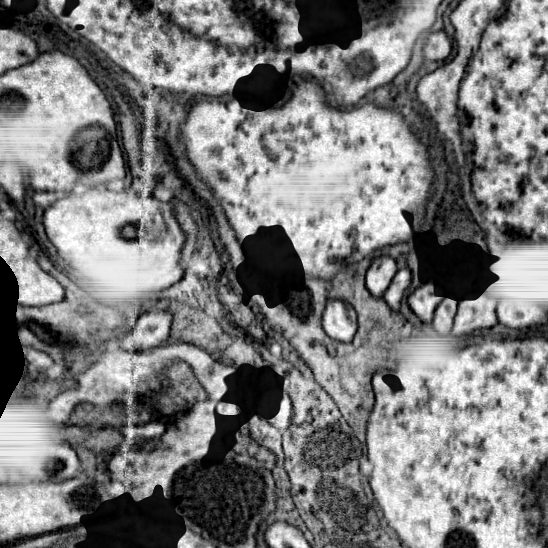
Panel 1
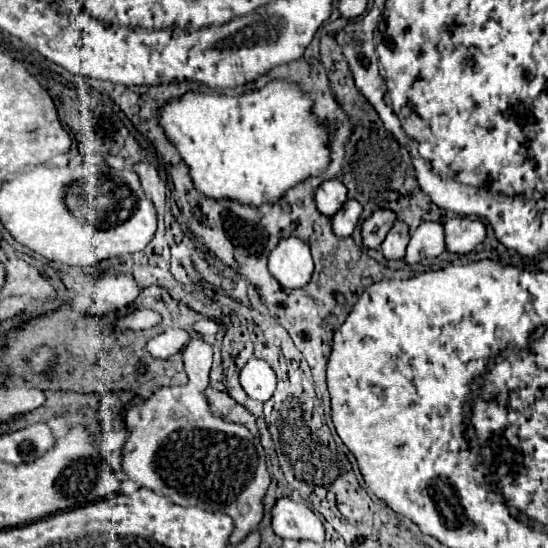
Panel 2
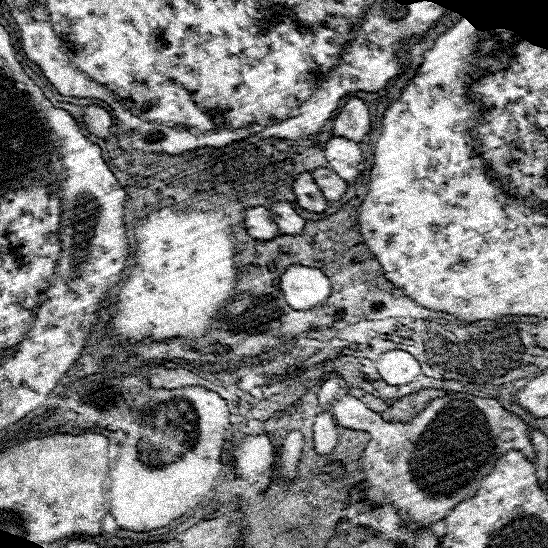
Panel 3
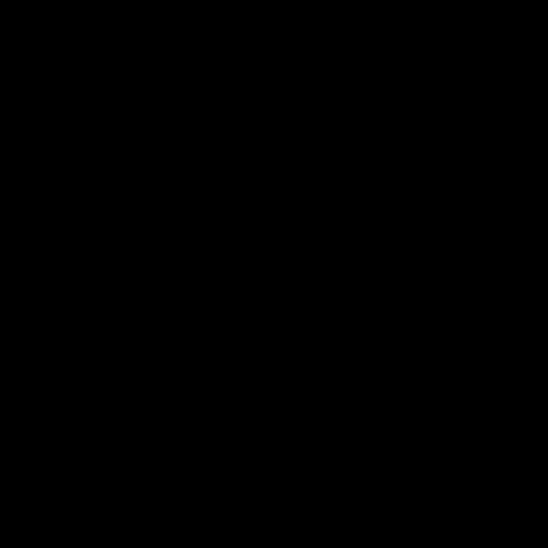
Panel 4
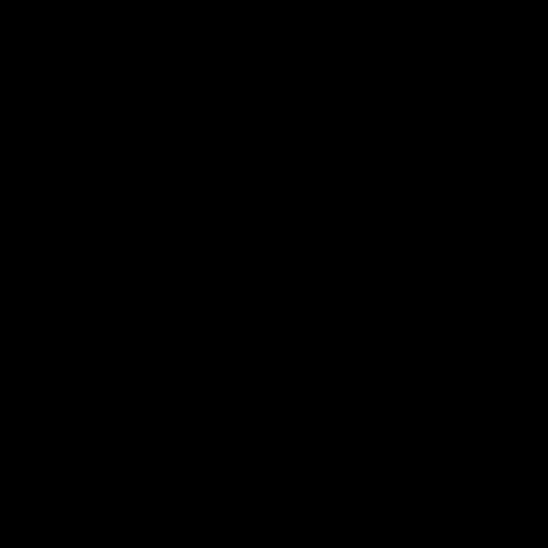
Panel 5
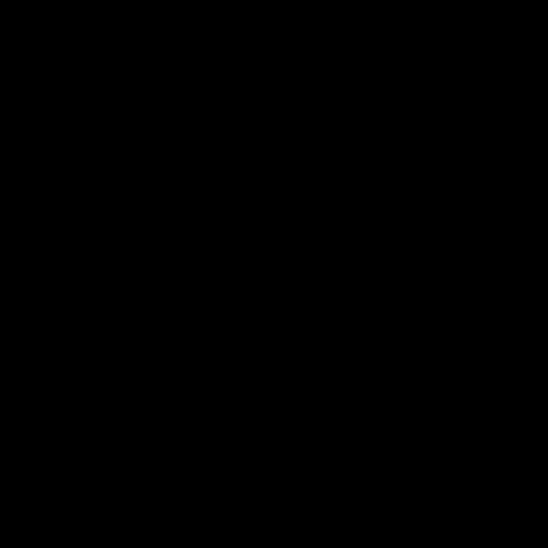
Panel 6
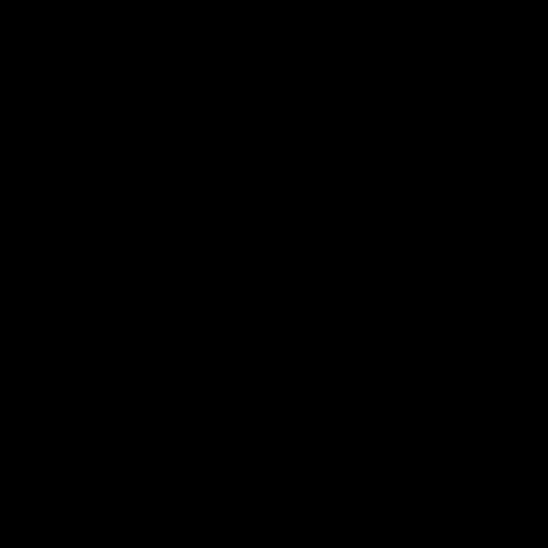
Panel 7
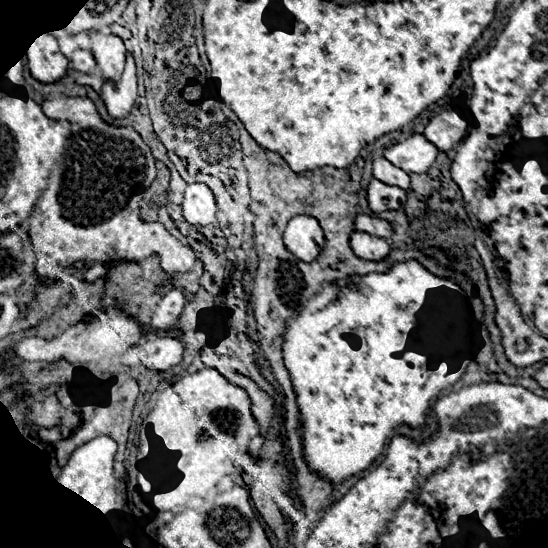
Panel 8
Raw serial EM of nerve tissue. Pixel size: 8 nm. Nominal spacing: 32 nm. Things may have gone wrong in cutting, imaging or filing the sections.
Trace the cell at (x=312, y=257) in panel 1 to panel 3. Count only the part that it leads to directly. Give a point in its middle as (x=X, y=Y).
(x=184, y=271)

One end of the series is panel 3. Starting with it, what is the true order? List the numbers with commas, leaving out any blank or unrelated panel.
3, 2, 8, 1

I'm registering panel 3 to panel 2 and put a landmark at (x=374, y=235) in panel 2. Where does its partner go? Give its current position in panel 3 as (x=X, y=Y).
(x=316, y=200)

